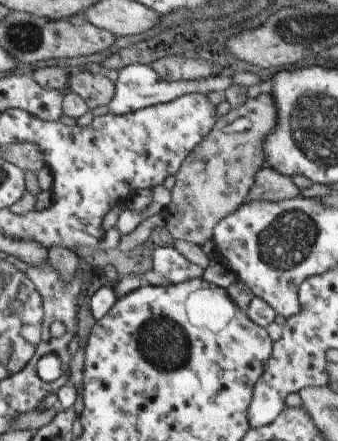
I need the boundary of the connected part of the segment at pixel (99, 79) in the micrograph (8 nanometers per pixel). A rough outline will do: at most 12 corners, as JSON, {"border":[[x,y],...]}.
{"border":[[70,72],[69,87],[90,110],[108,105],[115,83],[105,72]]}

